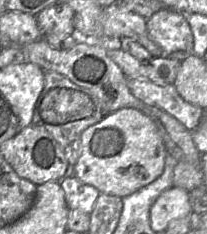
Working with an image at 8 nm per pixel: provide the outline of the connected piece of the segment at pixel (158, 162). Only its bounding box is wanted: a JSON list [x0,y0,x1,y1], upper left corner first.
[73,108,168,198]

